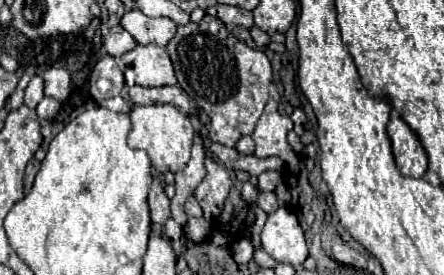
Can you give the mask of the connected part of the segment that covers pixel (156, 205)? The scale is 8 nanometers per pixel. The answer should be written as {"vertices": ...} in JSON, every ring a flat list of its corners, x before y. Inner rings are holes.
{"vertices":[[156,178,152,182,150,194,148,194,148,204,150,204,150,218,154,226,162,226,170,218,170,200,164,194,162,182]]}

